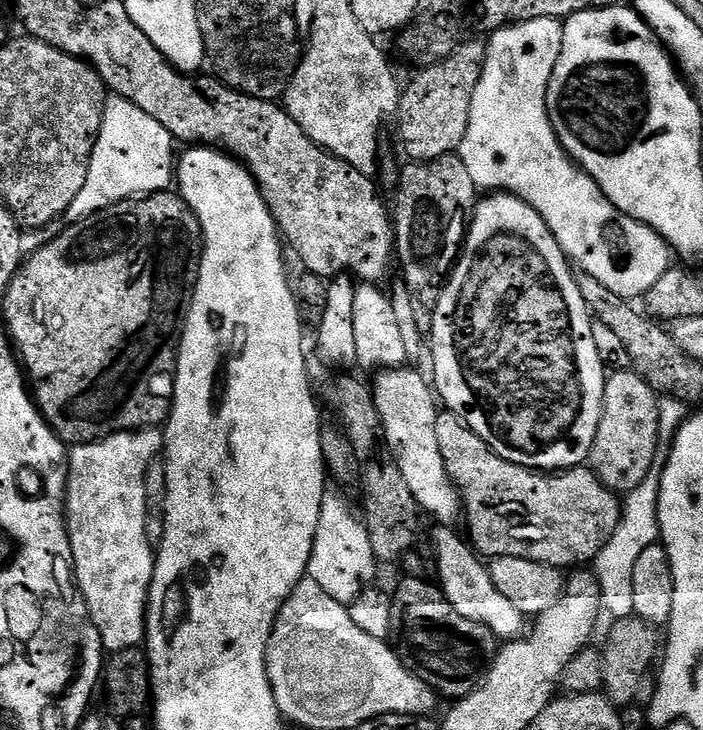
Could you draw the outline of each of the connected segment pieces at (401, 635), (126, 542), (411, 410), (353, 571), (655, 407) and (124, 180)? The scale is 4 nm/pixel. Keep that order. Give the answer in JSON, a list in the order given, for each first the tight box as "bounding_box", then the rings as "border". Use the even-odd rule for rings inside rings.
[{"bounding_box":[391,579,498,697],"border":[[[401,579],[392,598],[391,643],[400,661],[441,697],[468,696],[492,666],[498,637],[482,622],[462,618],[435,583]],[[396,643],[396,644],[395,644]]]},{"bounding_box":[66,427,164,653],"border":[[[159,427],[138,428],[135,432],[119,432],[107,436],[104,440],[95,440],[93,444],[77,444],[71,449],[68,458],[68,490],[66,493],[66,527],[72,551],[72,569],[76,572],[76,586],[84,595],[88,607],[88,615],[92,617],[94,626],[104,643],[105,653],[121,652],[131,648],[140,648],[146,640],[146,617],[148,614],[148,591],[152,585],[152,575],[156,565],[154,546],[146,538],[146,514],[148,499],[146,498],[146,470],[152,460],[157,459],[164,450],[164,434]]]},{"bounding_box":[371,366,462,525],"border":[[[408,366],[389,369],[375,376],[376,384],[371,385],[372,397],[382,418],[384,442],[398,470],[402,470],[402,478],[406,478],[410,494],[414,494],[421,513],[428,515],[429,512],[437,520],[437,525],[455,525],[455,520],[459,521],[462,516],[460,491],[452,485],[452,479],[446,474],[442,450],[438,450],[438,397],[433,385],[427,379],[424,381],[418,373],[411,372]]]},{"bounding_box":[307,495,378,606],"border":[[[325,495],[322,510],[318,514],[318,530],[314,534],[314,550],[310,554],[307,570],[307,575],[311,580],[318,582],[318,586],[322,586],[322,590],[330,594],[330,598],[334,598],[339,604],[345,606],[351,604],[354,598],[358,598],[358,594],[362,594],[364,588],[375,581],[372,579],[375,578],[376,567],[378,567],[376,555],[373,554],[370,546],[365,521],[357,513],[356,516],[352,513],[351,506],[342,497]]]},{"bounding_box":[590,371,661,494],"border":[[[613,371],[604,381],[604,405],[602,418],[598,422],[598,434],[594,438],[590,467],[600,481],[617,494],[633,492],[650,474],[650,470],[657,463],[656,446],[661,445],[659,436],[659,402],[661,397],[643,380],[637,372]]]},{"bounding_box":[70,96,174,221],"border":[[[112,96],[104,101],[104,117],[96,145],[90,158],[90,170],[86,170],[86,184],[78,190],[70,209],[73,221],[85,220],[103,208],[130,200],[163,192],[174,184],[174,141],[172,135],[157,122],[138,110],[134,102],[121,96]]]}]

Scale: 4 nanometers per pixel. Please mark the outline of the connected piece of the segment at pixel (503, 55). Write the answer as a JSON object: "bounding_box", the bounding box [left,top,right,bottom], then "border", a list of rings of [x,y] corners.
{"bounding_box":[458,18,670,298],"border":[[[534,18],[530,22],[510,24],[487,37],[484,69],[470,102],[470,126],[466,126],[466,138],[462,138],[458,155],[466,162],[466,171],[474,178],[477,189],[488,194],[517,196],[538,210],[564,255],[579,271],[598,278],[598,282],[602,282],[606,290],[614,290],[614,294],[640,298],[668,272],[670,249],[653,228],[622,214],[612,205],[599,186],[572,163],[552,129],[546,94],[558,54],[562,54],[563,37],[563,23],[554,18]]]}

